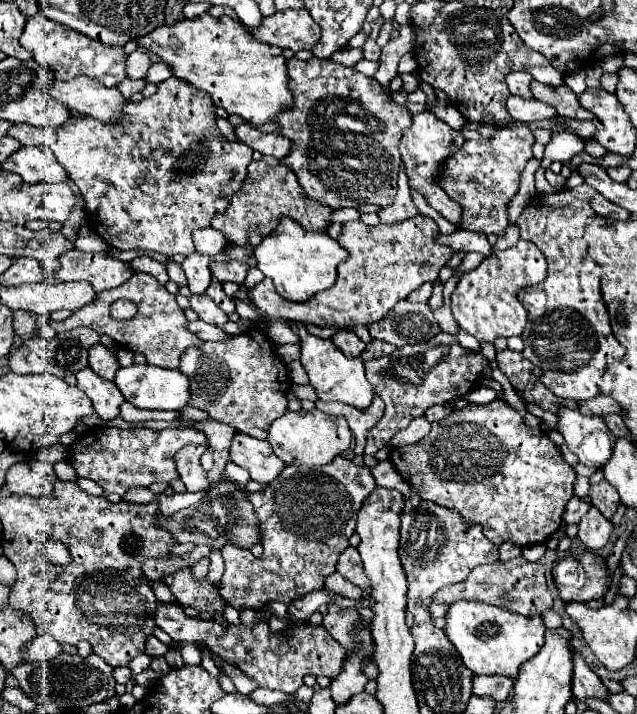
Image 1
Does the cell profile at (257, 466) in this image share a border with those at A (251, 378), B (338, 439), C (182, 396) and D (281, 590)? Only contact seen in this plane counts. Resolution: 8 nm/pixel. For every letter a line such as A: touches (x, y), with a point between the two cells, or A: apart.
A: touches (251, 435)
B: touches (275, 453)
C: apart
D: touches (276, 477)

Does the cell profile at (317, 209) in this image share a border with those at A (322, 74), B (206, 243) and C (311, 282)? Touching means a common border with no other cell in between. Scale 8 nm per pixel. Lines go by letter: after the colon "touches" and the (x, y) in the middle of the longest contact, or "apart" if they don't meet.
A: touches (319, 201)
B: touches (219, 231)
C: touches (295, 221)

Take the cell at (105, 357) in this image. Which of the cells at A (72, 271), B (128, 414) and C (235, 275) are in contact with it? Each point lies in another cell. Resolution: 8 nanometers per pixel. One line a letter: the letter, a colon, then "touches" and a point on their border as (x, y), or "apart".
A: apart
B: apart
C: apart

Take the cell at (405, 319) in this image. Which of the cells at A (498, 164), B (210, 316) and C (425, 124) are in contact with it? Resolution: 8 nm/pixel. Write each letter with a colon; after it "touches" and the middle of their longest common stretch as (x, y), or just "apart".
A: apart
B: apart
C: apart

